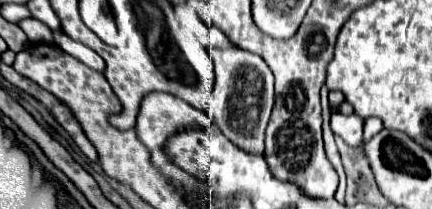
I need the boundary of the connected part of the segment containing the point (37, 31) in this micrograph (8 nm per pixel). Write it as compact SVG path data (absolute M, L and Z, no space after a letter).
M28 17L28 19L18 21L18 25L20 25L20 29L24 29L26 37L28 37L32 43L46 43L46 41L52 41L52 31L50 31L50 27L44 25L44 23L38 21L38 19Z

